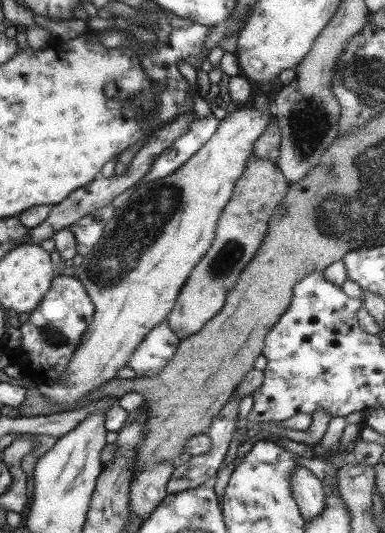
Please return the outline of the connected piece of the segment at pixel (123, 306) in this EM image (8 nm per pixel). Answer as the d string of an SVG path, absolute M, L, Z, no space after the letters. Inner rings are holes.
M251 103L228 110L226 116L219 120L214 134L175 172L165 178L140 184L128 200L114 210L104 226L101 238L82 257L79 267L59 266L55 269L57 275L72 276L82 283L95 311L80 338L78 348L64 366L62 376L55 383L39 386L40 396L56 404L57 412L66 410L64 406L74 404L94 387L116 378L117 370L126 366L130 353L144 342L150 329L167 319L190 271L212 245L218 217L232 196L234 184L245 170L248 157L252 155L254 140L270 122L272 110L264 114L256 111Z

